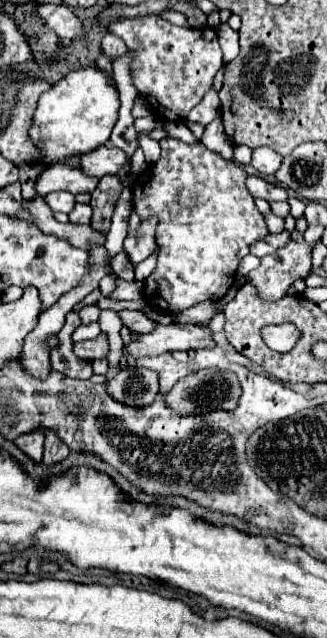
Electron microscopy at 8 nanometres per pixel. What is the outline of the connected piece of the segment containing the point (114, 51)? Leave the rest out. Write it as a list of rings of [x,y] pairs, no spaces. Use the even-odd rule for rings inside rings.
[[[107,33],[101,41],[101,49],[109,55],[109,59],[115,59],[119,55],[123,55],[127,51],[127,47],[123,45],[123,39],[121,37],[115,37],[113,33]]]

